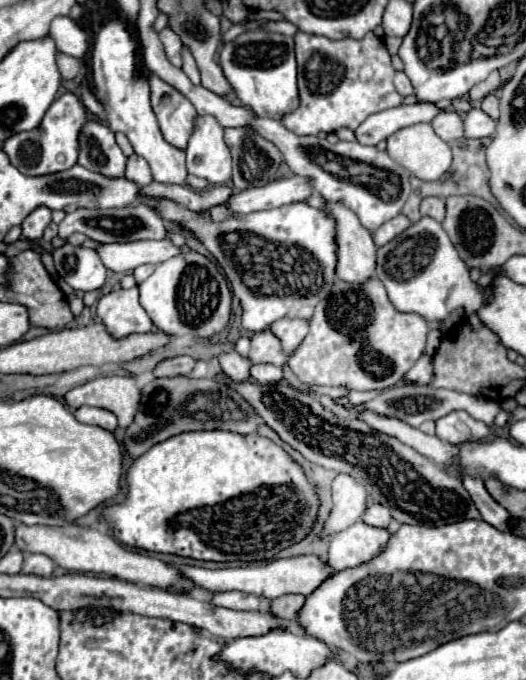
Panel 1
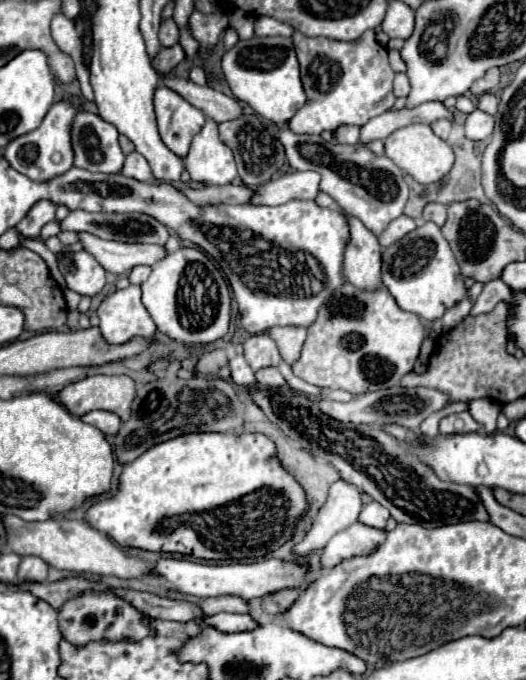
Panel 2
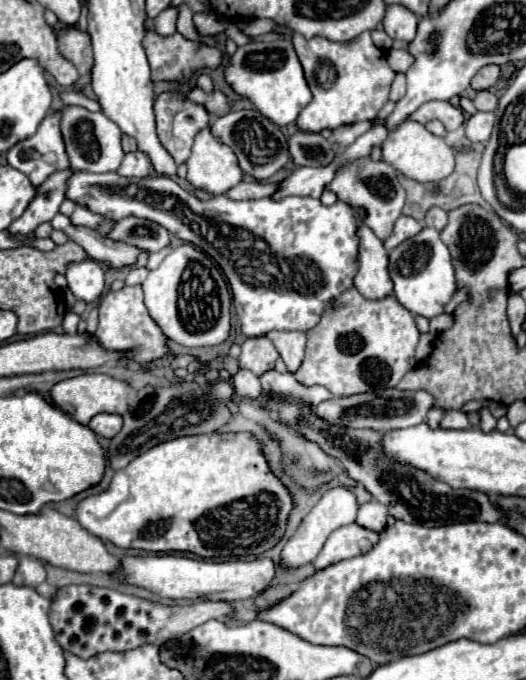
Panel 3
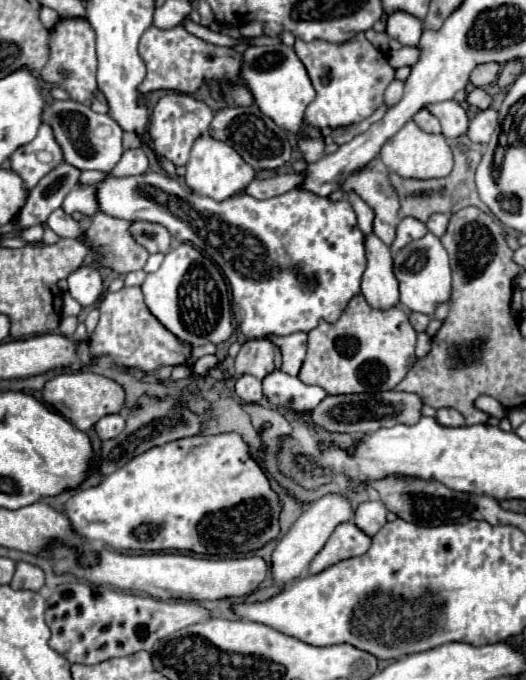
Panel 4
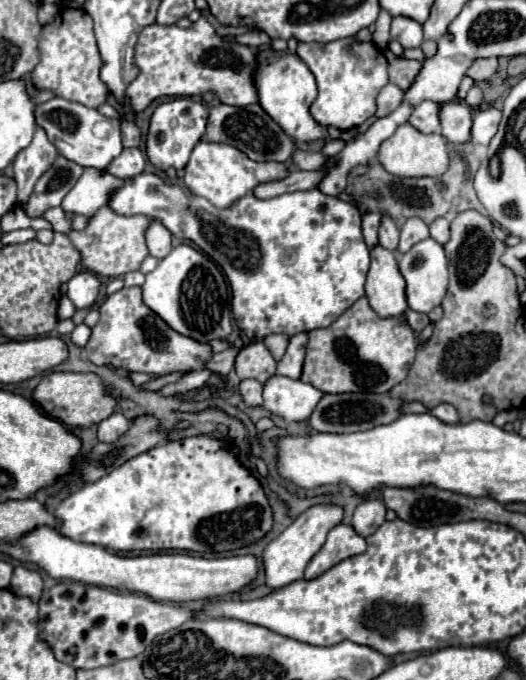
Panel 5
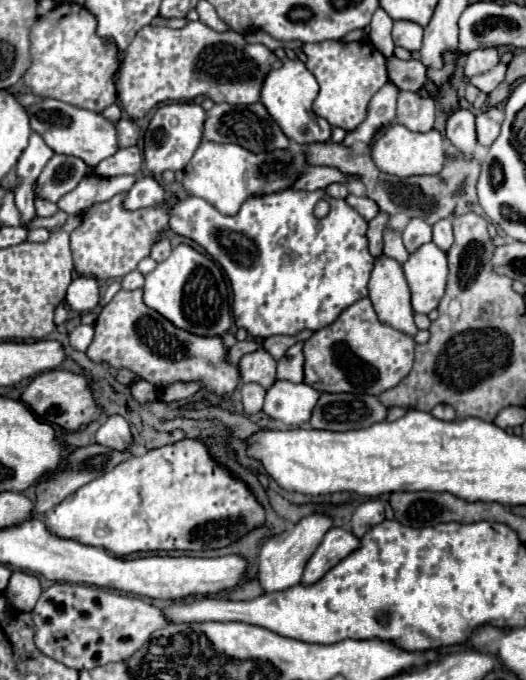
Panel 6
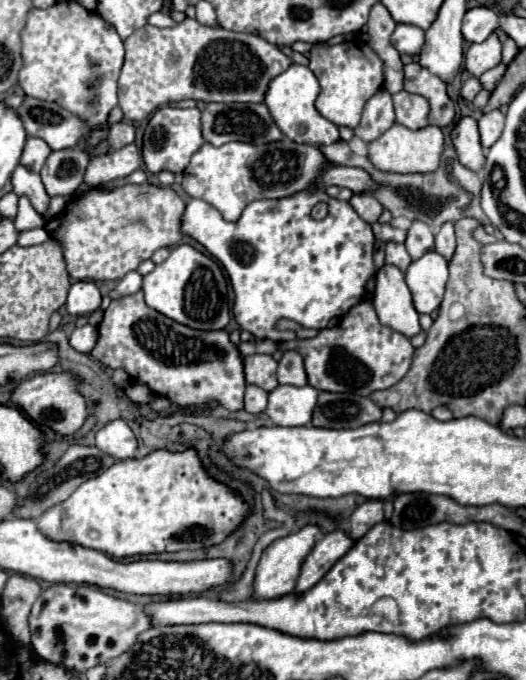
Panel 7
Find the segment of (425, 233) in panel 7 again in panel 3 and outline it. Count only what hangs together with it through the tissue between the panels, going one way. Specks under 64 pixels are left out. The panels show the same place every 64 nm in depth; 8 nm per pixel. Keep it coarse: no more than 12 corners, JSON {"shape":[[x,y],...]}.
{"shape":[[400,216],[392,236],[384,240],[386,250],[416,236],[422,230],[418,220]]}

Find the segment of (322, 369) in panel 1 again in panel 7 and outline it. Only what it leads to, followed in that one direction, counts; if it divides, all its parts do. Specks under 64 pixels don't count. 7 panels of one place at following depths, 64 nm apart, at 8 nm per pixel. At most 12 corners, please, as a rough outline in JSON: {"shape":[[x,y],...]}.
{"shape":[[370,300],[308,340],[308,384],[370,396],[400,382],[414,346]]}

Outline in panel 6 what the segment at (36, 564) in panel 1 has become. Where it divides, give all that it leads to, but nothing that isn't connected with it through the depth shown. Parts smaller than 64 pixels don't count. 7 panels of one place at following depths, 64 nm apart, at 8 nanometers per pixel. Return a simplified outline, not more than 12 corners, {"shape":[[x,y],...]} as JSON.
{"shape":[[14,570],[4,594],[14,610],[32,610],[38,576]]}

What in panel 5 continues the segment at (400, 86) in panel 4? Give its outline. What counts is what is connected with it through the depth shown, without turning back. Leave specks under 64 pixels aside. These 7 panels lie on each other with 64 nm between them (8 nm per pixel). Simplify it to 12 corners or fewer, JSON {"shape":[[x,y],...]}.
{"shape":[[386,84],[378,94],[376,116],[398,108],[404,92],[396,84]]}

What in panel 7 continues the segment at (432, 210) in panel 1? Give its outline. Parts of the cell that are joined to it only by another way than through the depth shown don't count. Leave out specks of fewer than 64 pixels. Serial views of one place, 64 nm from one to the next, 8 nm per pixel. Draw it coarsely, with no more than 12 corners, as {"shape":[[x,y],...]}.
{"shape":[[444,222],[436,230],[436,252],[446,260],[456,248],[454,226]]}

